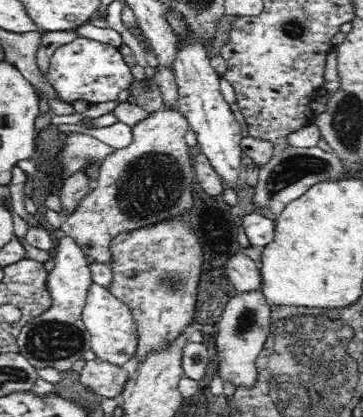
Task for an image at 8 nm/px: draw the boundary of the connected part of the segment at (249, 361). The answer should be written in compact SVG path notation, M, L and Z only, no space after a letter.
M253 290L248 292L237 293L235 296L231 296L229 301L226 303L225 308L222 312L222 317L219 322L219 332L217 333L217 356L219 356L219 376L223 382L232 382L237 386L247 386L251 389L251 386L257 381L257 369L255 362L258 359L259 353L265 346L266 339L269 336L271 326L271 311L272 305L267 302L265 294L261 290Z

